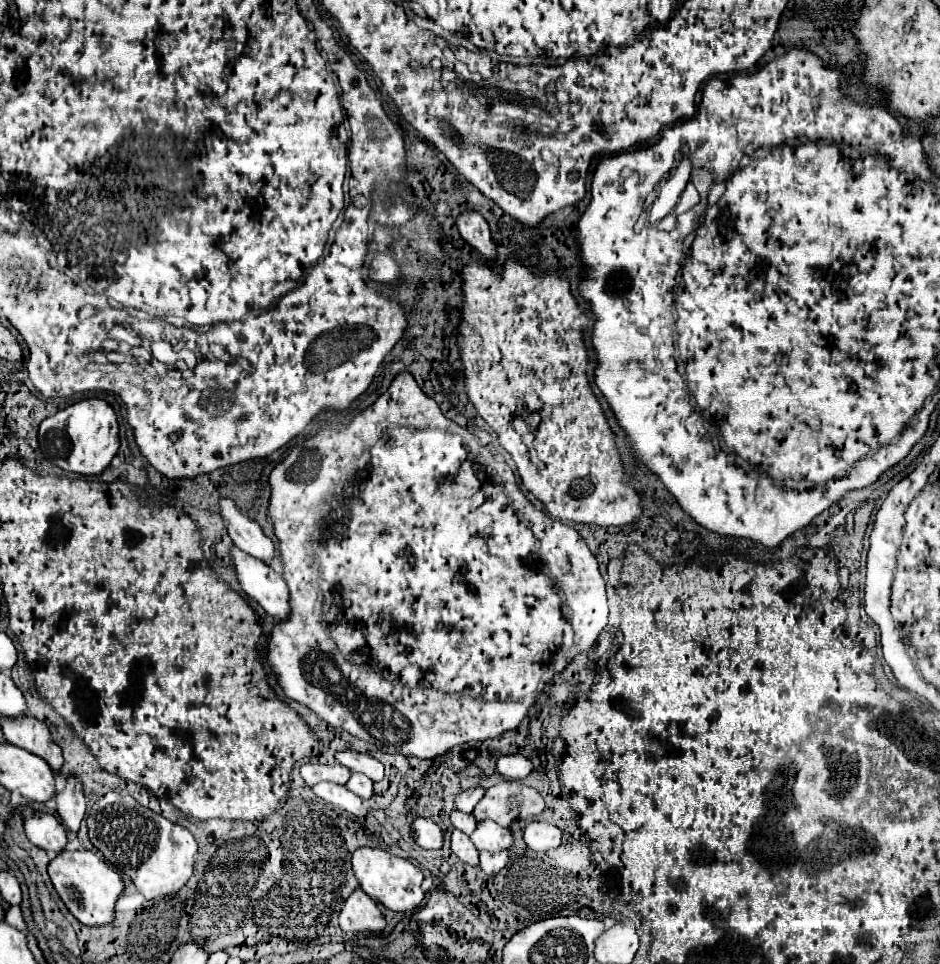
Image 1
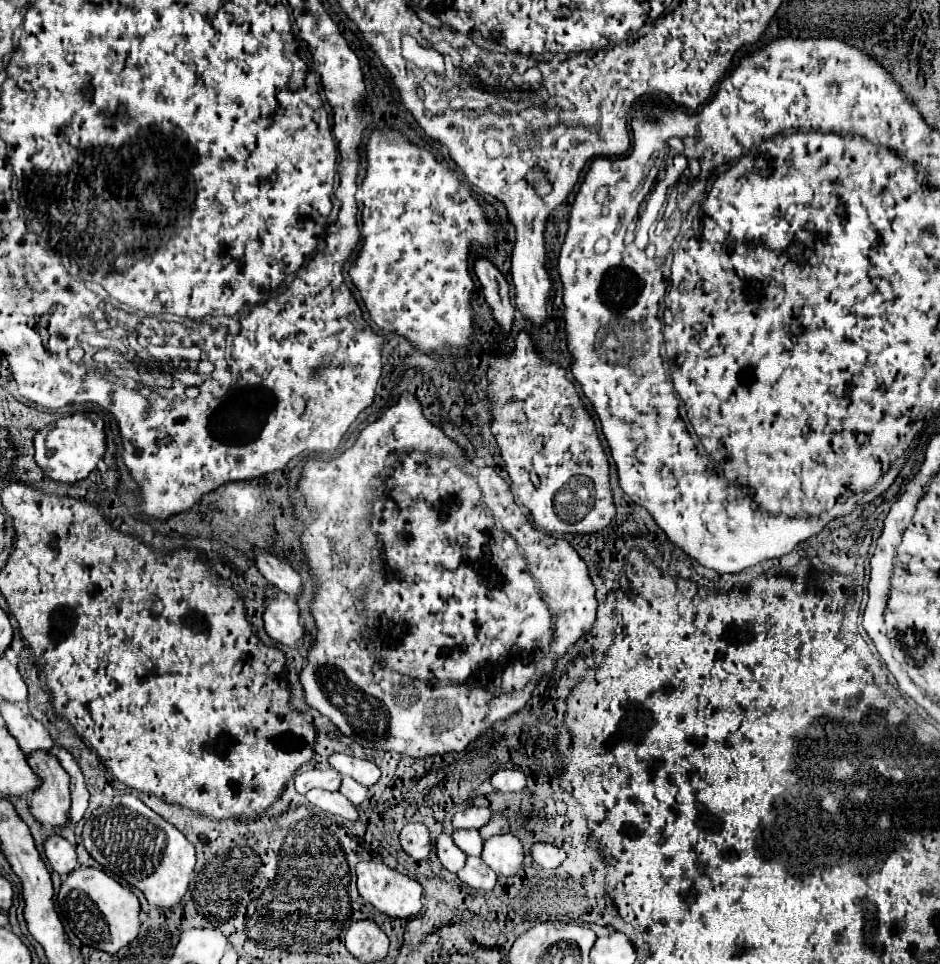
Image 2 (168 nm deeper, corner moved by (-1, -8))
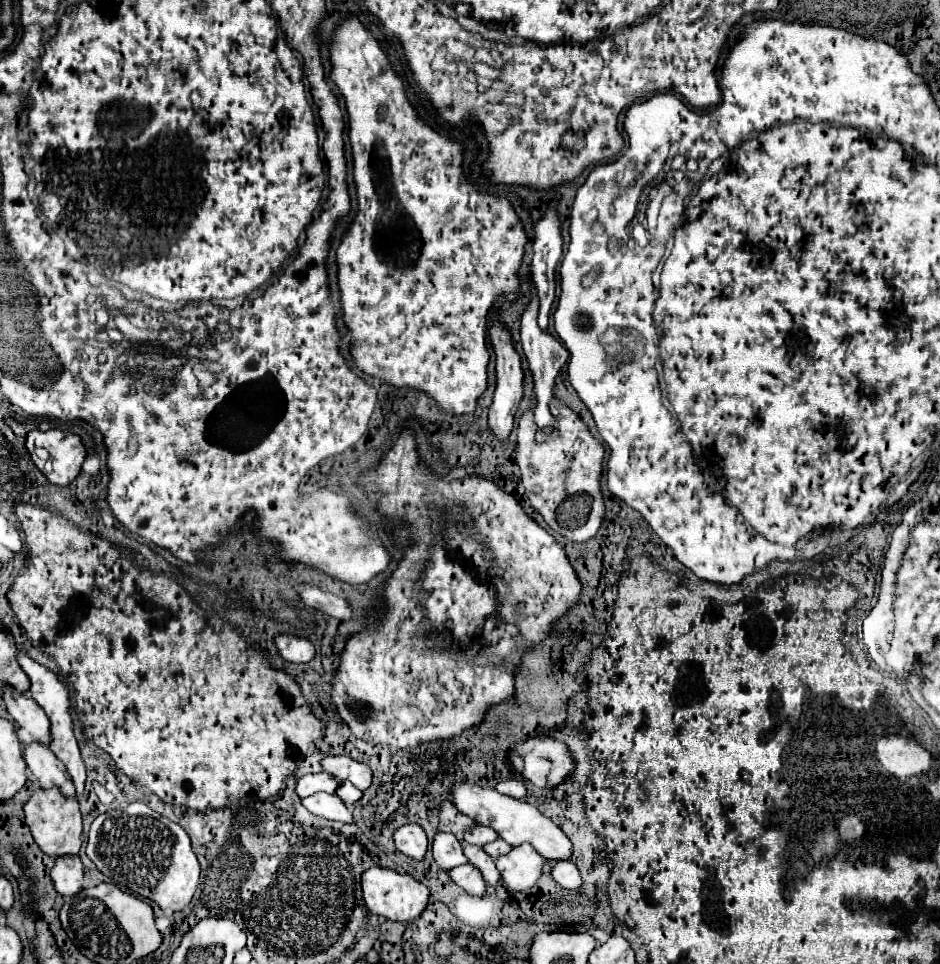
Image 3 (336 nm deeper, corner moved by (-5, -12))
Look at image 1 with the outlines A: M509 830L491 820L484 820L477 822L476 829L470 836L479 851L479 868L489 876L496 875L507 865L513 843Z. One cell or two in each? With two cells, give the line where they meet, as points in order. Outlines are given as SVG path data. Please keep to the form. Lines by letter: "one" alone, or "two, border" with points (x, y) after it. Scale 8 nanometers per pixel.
A: two, border (508, 851), (506, 849), (497, 851), (484, 849), (479, 852)

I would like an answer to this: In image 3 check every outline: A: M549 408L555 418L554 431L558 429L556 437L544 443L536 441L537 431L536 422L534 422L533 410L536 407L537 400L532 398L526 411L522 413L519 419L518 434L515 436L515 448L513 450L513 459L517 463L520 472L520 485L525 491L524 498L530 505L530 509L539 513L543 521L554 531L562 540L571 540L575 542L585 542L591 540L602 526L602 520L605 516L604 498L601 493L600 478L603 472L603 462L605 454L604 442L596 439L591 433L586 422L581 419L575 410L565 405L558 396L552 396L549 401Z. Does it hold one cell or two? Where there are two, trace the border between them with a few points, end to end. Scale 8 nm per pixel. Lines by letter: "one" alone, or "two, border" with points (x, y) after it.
A: one

